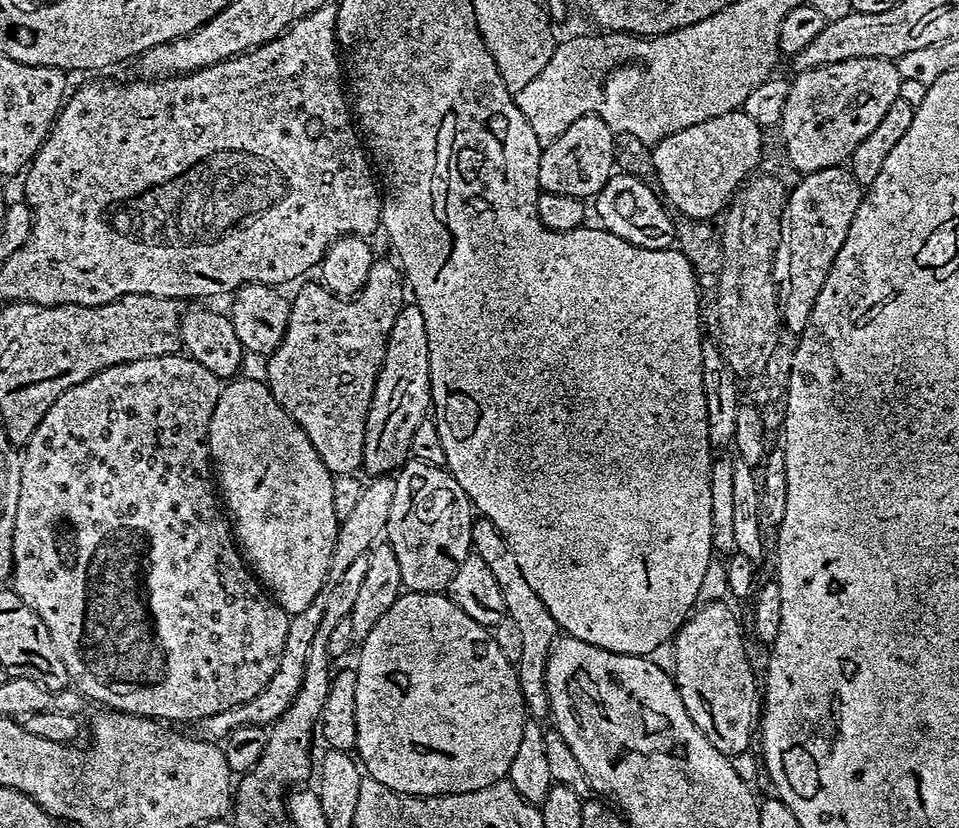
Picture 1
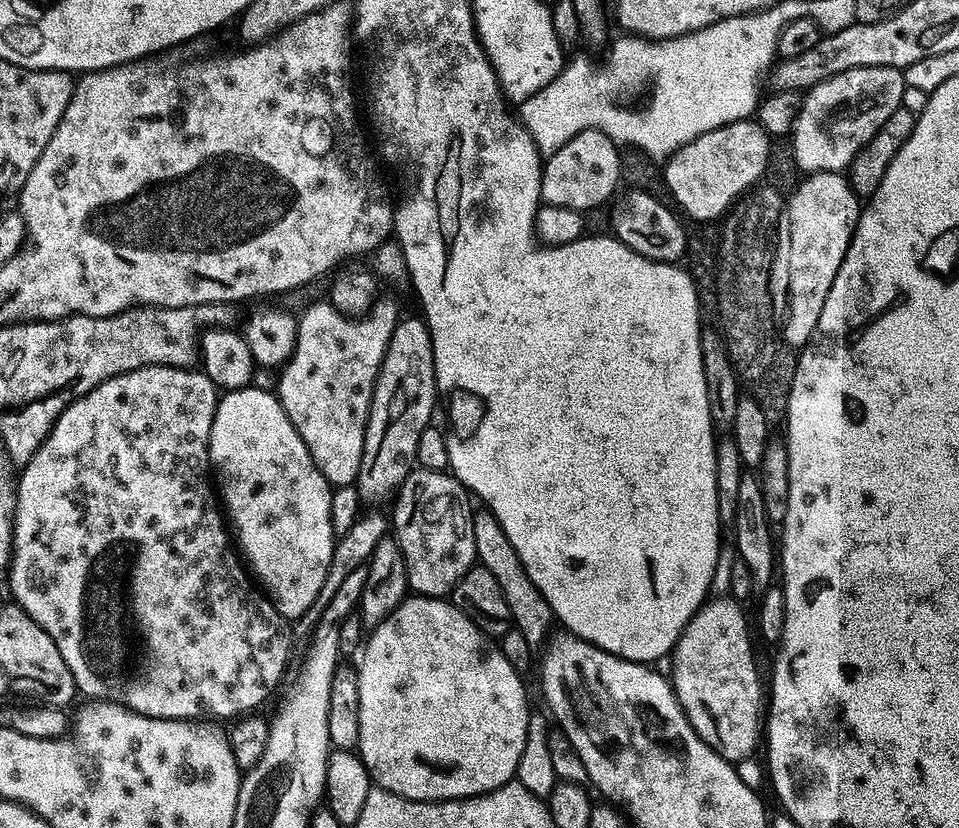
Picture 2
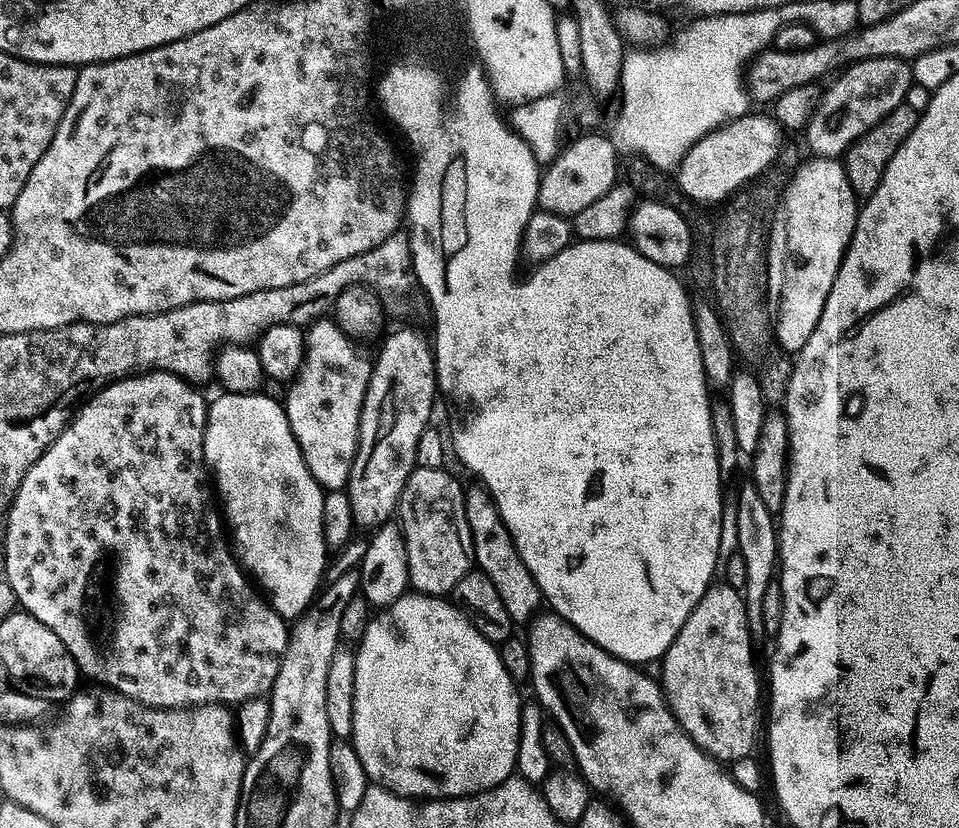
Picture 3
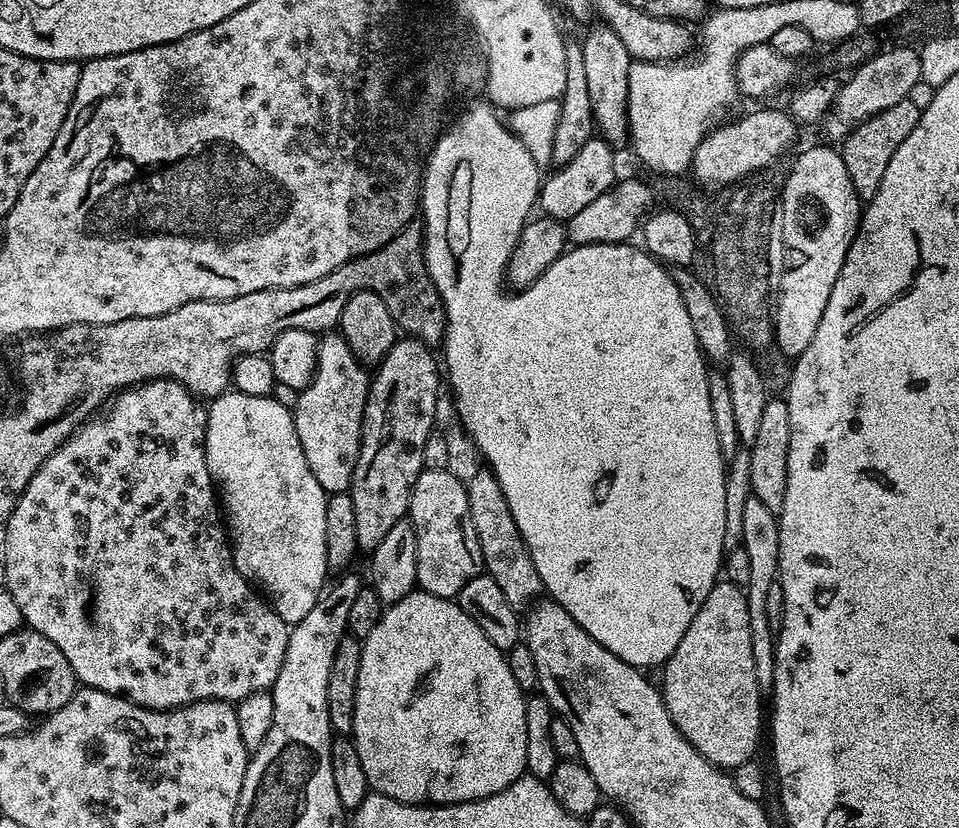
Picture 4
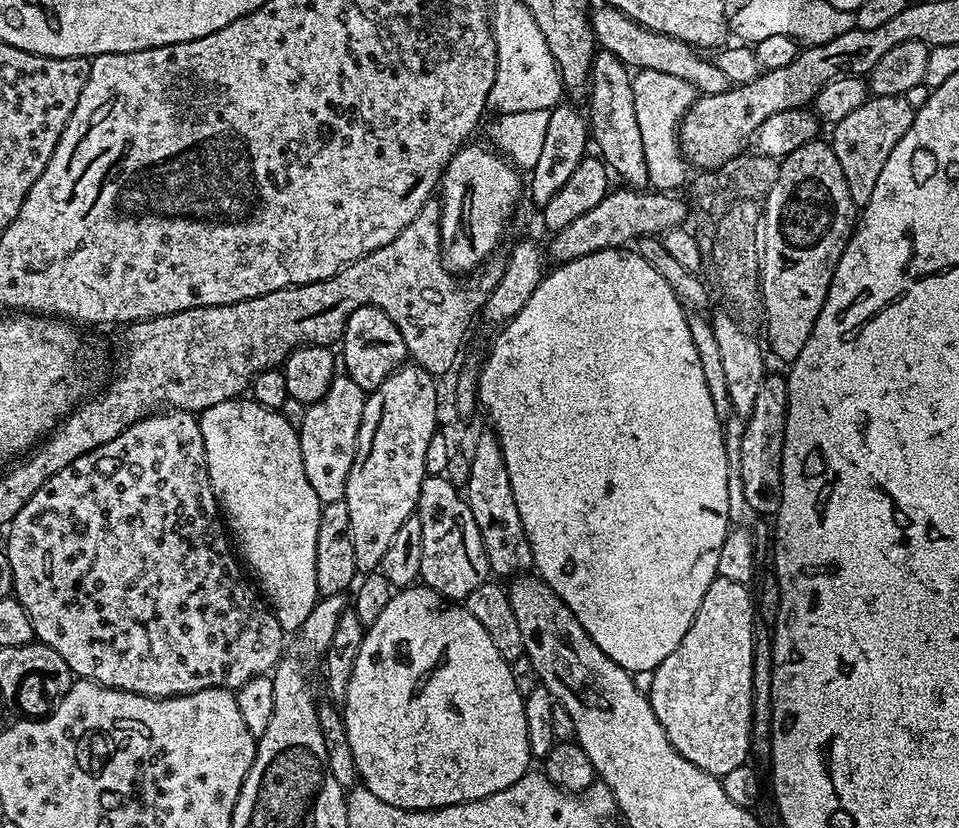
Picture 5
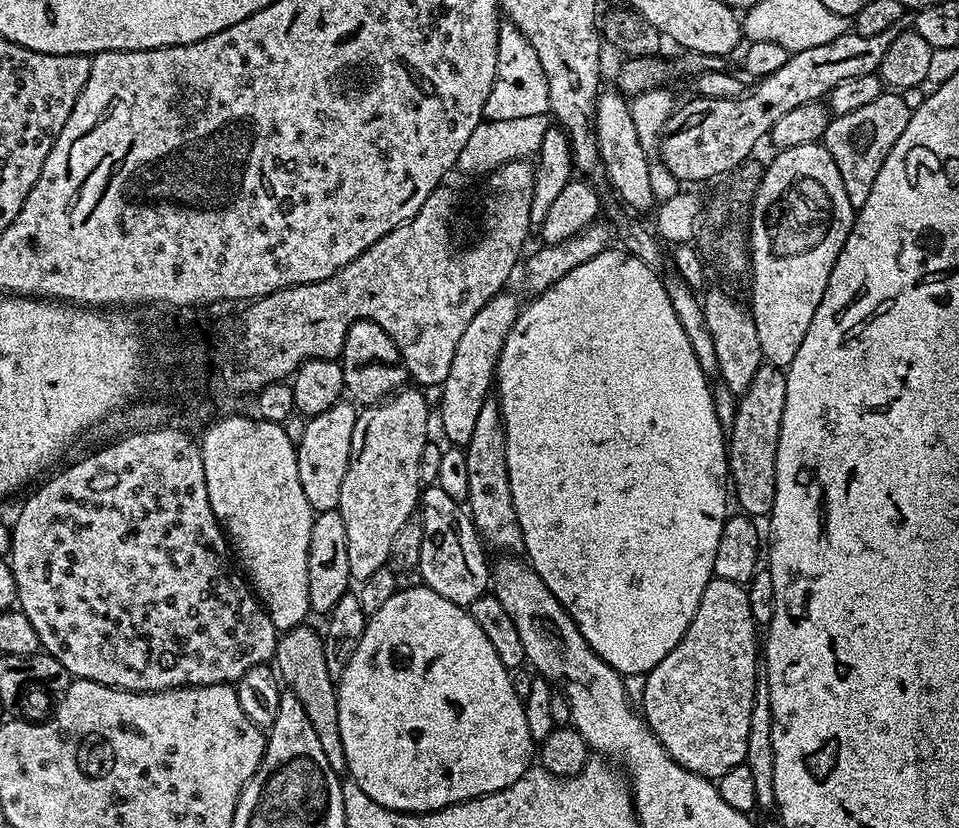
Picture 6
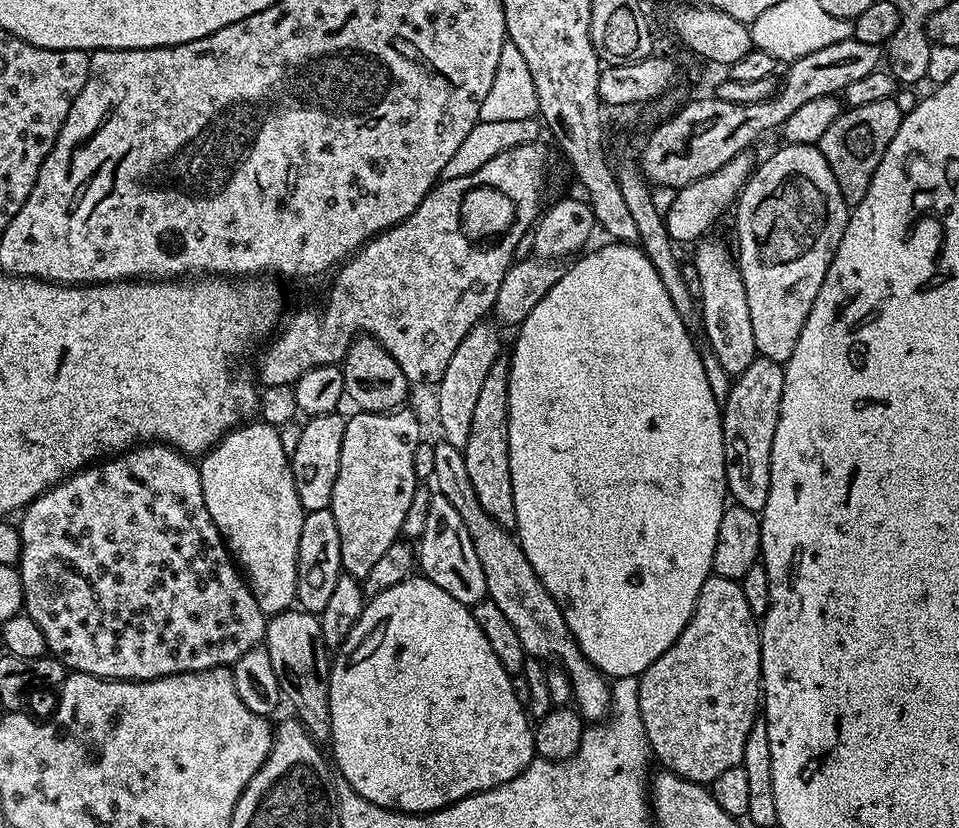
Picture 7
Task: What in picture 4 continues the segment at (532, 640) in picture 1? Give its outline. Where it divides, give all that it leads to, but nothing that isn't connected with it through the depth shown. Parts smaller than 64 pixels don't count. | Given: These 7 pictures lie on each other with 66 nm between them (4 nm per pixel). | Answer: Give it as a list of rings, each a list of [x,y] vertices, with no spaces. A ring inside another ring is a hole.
[[[479,470],[474,478],[467,481],[468,516],[472,519],[472,529],[480,547],[480,559],[485,573],[492,575],[496,583],[495,591],[507,604],[519,606],[536,595],[541,595],[542,585],[538,570],[532,565],[528,547],[524,545],[522,534],[510,514],[510,506],[502,494],[502,486],[490,470]]]

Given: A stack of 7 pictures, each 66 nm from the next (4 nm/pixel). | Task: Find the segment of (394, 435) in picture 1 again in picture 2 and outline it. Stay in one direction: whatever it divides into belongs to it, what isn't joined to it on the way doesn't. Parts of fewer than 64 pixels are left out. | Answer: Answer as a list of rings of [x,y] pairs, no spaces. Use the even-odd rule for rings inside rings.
[[[423,319],[404,320],[397,323],[392,331],[388,349],[384,352],[384,361],[380,364],[380,373],[376,375],[376,384],[372,388],[372,404],[368,407],[368,423],[364,425],[364,449],[362,462],[358,466],[358,474],[354,491],[368,504],[380,504],[391,497],[404,483],[408,473],[413,471],[416,459],[418,438],[424,428],[431,425],[432,408],[438,404],[436,391],[436,375],[432,361],[432,336]]]

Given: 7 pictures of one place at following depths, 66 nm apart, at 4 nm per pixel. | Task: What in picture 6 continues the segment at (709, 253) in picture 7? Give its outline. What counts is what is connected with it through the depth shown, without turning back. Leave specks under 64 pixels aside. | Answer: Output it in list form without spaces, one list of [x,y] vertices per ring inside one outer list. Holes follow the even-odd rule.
[[[710,288],[703,293],[702,303],[705,326],[710,330],[710,341],[714,344],[714,354],[717,355],[718,376],[729,387],[733,397],[739,398],[744,395],[750,382],[754,382],[754,374],[758,374],[765,358],[760,349],[751,311],[745,305],[743,308],[730,293],[723,292],[720,288]]]

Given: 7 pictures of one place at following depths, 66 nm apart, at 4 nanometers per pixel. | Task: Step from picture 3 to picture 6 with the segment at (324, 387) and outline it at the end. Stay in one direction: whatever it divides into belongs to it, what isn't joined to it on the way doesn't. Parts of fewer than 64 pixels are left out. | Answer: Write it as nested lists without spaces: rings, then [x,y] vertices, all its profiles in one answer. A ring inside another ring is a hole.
[[[341,402],[330,406],[330,410],[307,421],[302,440],[296,445],[298,478],[302,482],[302,494],[306,494],[306,502],[310,502],[313,513],[339,509],[342,478],[346,478],[346,466],[350,462],[350,442],[354,438],[357,415],[355,403]]]

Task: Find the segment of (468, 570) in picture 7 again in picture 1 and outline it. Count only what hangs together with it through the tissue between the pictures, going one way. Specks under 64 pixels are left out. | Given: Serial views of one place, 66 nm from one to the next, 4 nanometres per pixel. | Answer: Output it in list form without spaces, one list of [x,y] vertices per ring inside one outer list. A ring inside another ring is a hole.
[[[409,462],[399,469],[395,481],[396,489],[394,502],[390,506],[386,540],[396,556],[403,587],[409,592],[443,593],[454,578],[454,574],[458,574],[458,568],[466,562],[466,558],[473,551],[474,503],[468,497],[468,492],[462,490],[460,483],[454,479],[451,471],[444,468],[417,466]]]

